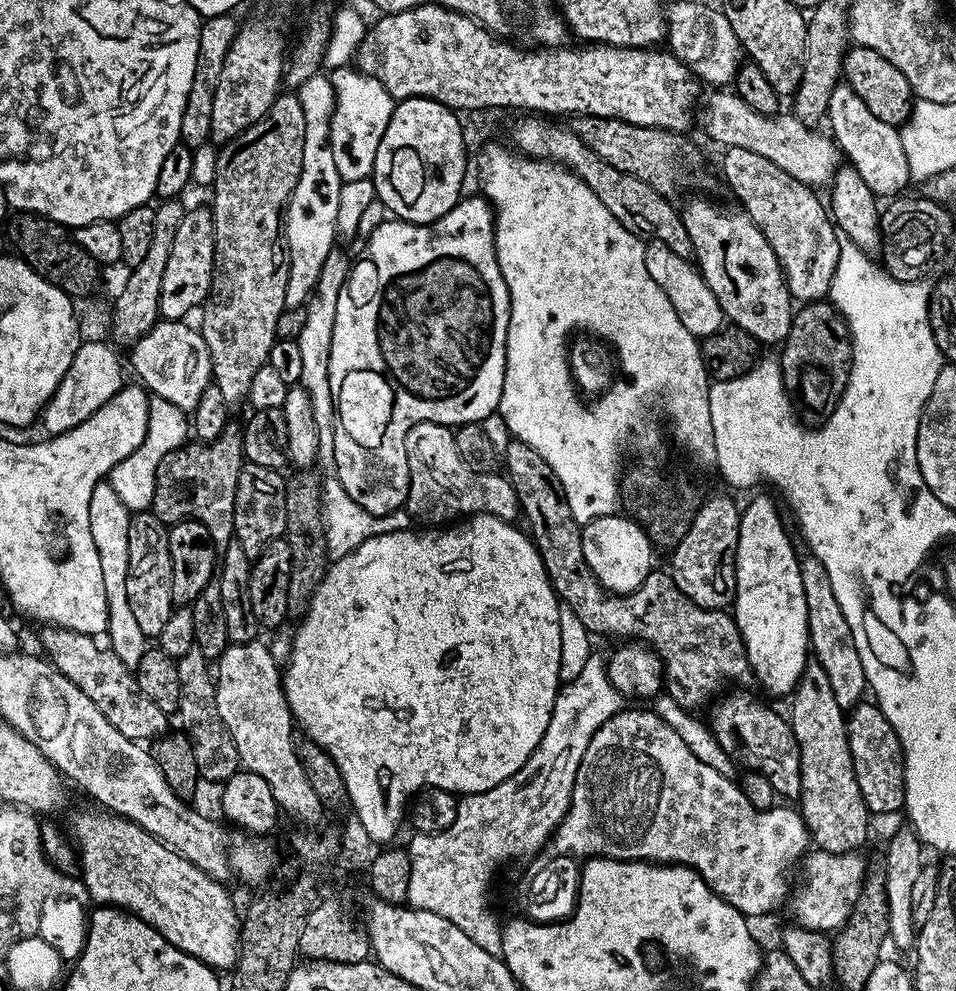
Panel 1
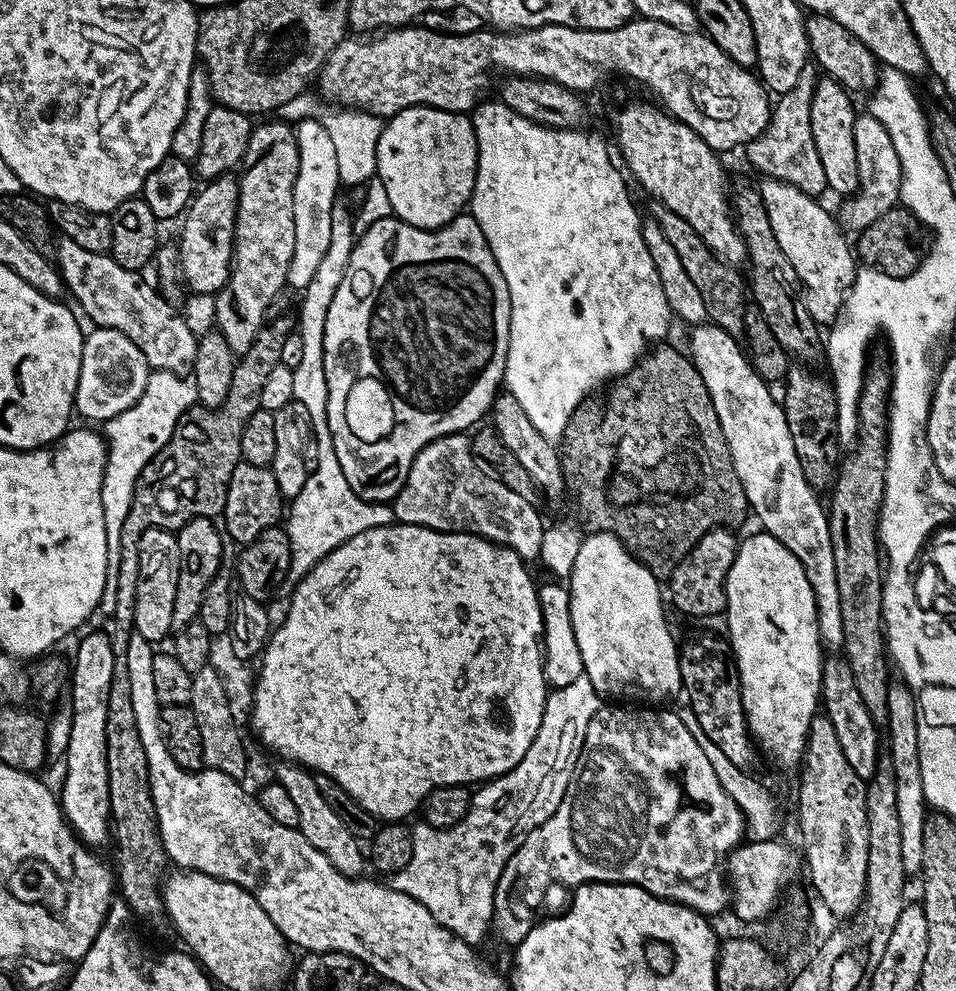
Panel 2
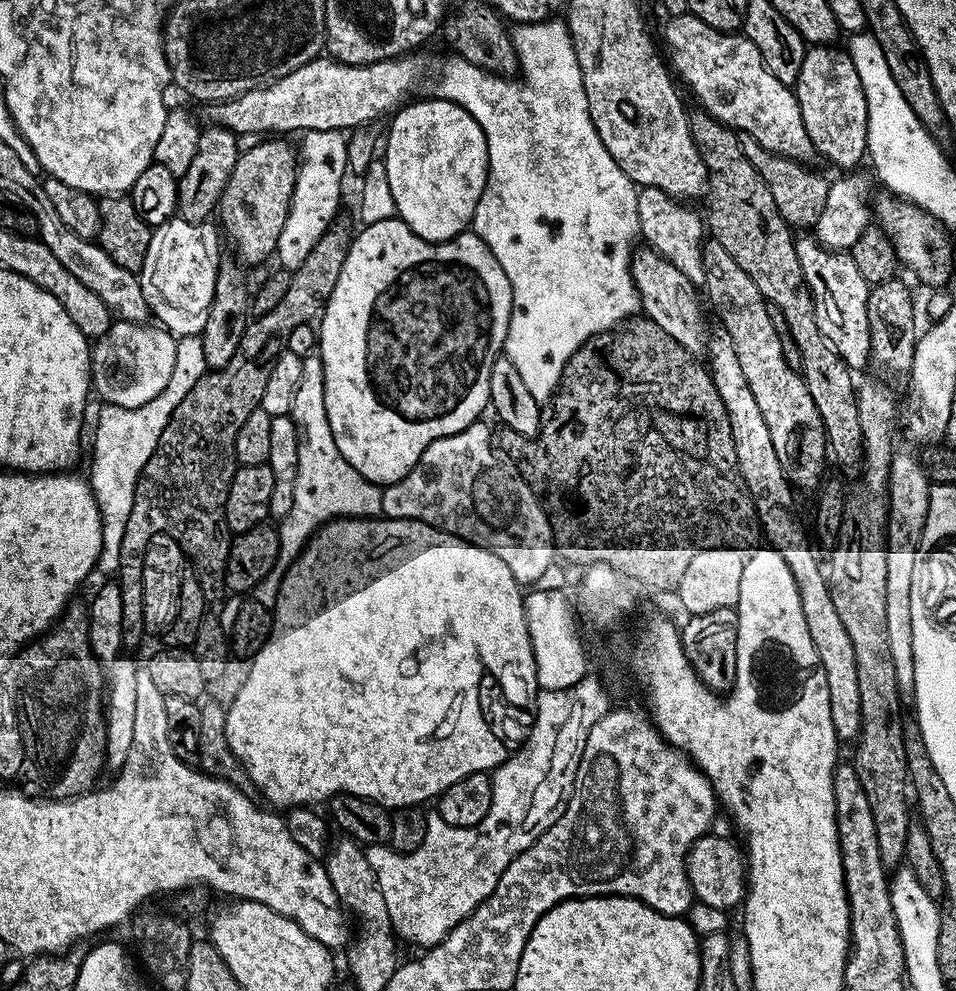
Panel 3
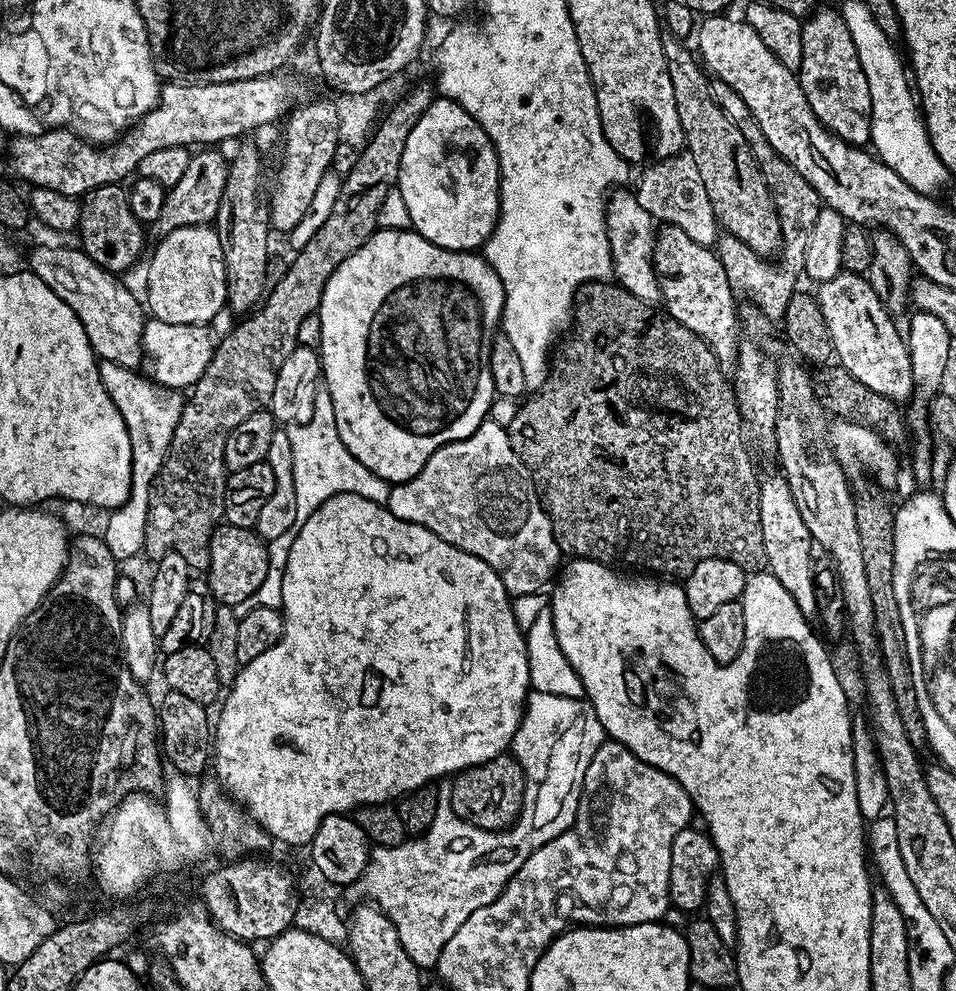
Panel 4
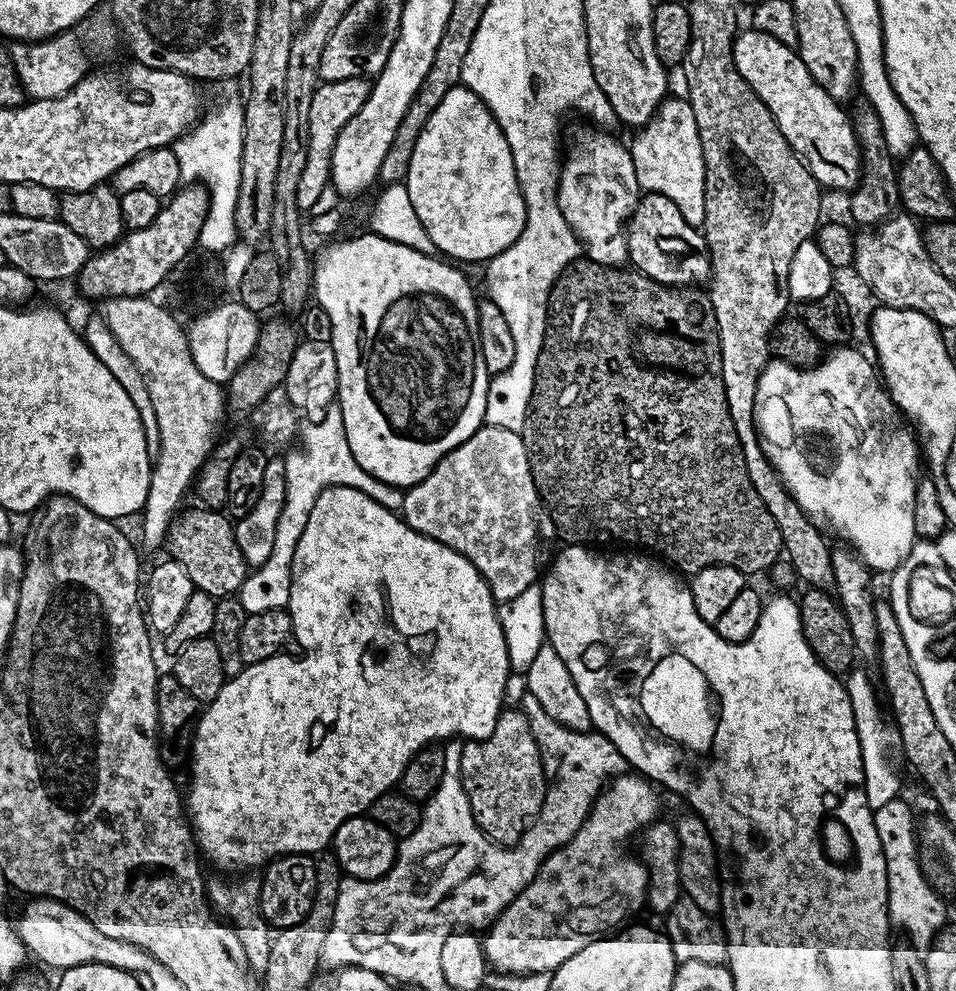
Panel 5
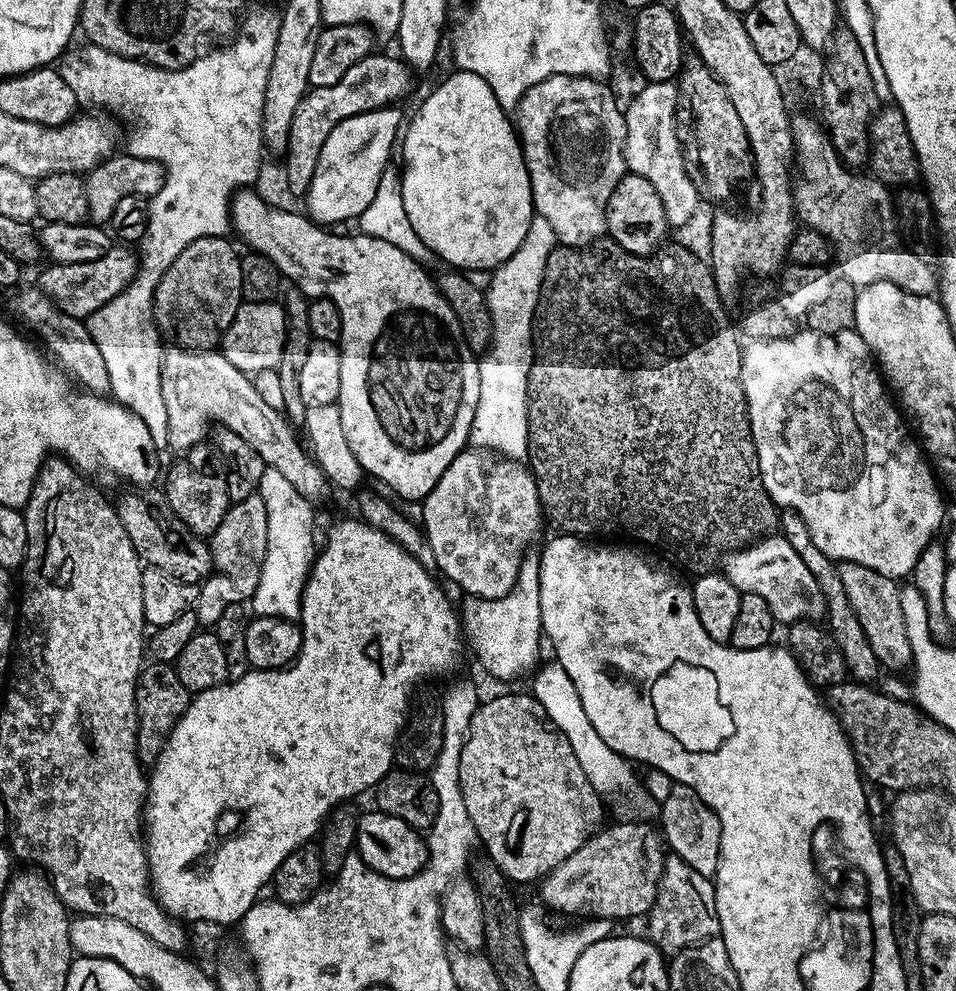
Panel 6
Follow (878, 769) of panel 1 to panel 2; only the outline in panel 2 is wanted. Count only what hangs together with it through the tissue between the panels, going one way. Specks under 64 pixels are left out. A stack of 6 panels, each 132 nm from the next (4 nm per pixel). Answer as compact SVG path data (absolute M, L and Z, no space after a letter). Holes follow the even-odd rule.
M832 654L823 661L824 669L820 679L820 699L822 712L830 718L834 730L838 734L838 742L842 746L842 754L846 754L846 762L858 778L866 782L876 773L876 767L882 755L882 732L878 729L877 721L872 719L870 710L866 710L866 702L862 702L862 694L854 682L854 674L850 674L850 666L843 655Z

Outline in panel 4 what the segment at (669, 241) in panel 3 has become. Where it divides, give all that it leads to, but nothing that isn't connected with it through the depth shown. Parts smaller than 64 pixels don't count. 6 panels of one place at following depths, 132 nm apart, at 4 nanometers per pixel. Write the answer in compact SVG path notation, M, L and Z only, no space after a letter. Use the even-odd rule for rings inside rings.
M687 154L667 156L664 160L649 163L644 170L640 185L635 185L634 188L642 210L649 212L653 221L678 226L678 230L682 230L694 242L715 245L718 240L718 225L714 209L710 206L710 197L706 195L706 186L702 186L698 166L694 166L694 158Z

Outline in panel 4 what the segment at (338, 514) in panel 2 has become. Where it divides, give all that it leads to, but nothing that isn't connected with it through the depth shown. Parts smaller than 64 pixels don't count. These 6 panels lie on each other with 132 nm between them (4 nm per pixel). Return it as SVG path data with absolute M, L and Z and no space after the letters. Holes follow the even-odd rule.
M327 386L320 387L318 394L314 394L314 418L310 418L310 422L305 424L289 427L287 434L290 438L290 446L296 448L294 454L294 494L298 494L298 518L294 518L294 528L286 530L286 534L278 534L278 538L274 538L268 544L266 582L262 582L262 586L258 586L256 593L250 598L246 598L246 602L235 605L234 609L238 617L245 616L255 608L280 608L282 602L282 574L286 566L288 551L296 537L296 529L302 526L302 522L306 522L306 518L310 518L310 514L314 514L314 510L318 510L318 506L322 506L322 502L326 502L326 498L330 498L339 492L356 492L362 498L370 498L379 504L387 505L388 502L388 489L390 487L388 481L378 478L373 472L366 470L362 466L362 462L358 462L358 458L354 458L354 454L350 454L346 450L346 446L340 441L340 435L334 422L334 402L330 398L330 390Z

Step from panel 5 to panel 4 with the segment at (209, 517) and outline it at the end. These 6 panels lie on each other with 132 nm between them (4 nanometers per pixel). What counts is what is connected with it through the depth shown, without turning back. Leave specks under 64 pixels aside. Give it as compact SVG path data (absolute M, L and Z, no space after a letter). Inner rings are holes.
M221 523L208 543L210 562L206 569L208 589L216 599L217 605L235 606L246 602L266 582L268 573L268 544L250 528Z

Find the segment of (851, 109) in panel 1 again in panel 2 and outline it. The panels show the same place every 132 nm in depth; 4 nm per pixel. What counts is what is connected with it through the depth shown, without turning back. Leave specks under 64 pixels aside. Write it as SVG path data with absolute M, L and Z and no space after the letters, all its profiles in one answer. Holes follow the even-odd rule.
M870 114L857 115L854 122L854 151L858 153L858 190L843 201L838 211L838 220L845 229L859 230L870 226L870 222L878 222L886 210L897 207L902 195L902 162L898 158L898 150L894 150L894 142L890 142L890 134L882 122L878 122Z

